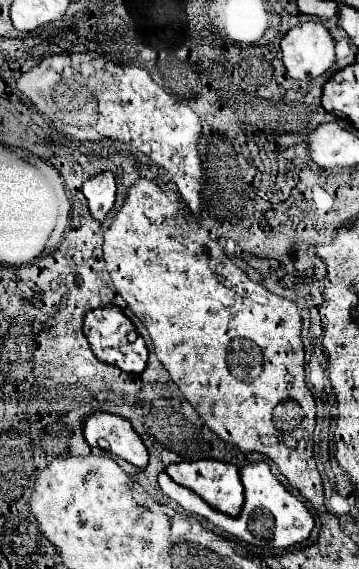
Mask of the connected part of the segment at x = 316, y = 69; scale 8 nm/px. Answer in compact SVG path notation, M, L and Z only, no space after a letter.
M322 22L294 26L280 42L282 62L294 80L314 80L336 64L334 40Z

